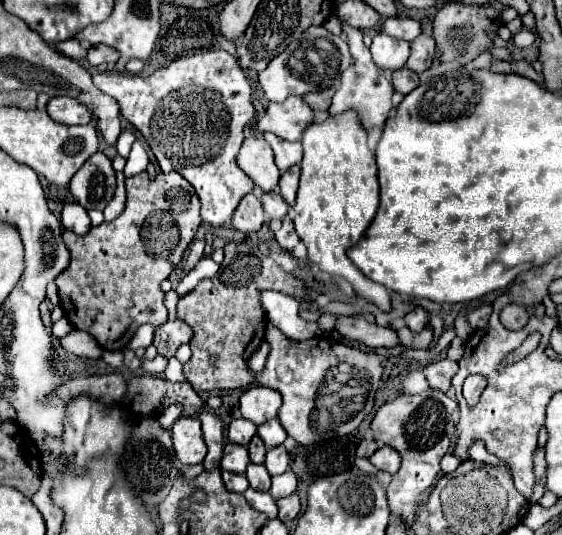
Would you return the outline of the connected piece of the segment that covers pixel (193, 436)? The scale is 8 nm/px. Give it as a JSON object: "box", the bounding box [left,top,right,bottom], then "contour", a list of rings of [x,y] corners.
{"box":[171,417,207,465],"contour":[[[191,417],[177,419],[171,435],[173,435],[173,447],[177,459],[183,465],[197,465],[203,461],[207,447],[203,443],[203,431],[199,419],[191,419]]]}

